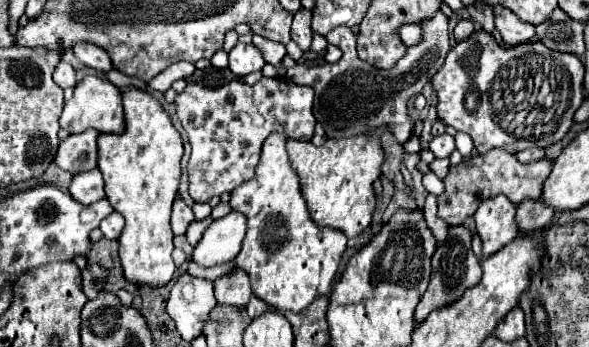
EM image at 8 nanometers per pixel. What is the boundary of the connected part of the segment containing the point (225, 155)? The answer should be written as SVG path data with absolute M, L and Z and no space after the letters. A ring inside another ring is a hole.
M259 79L255 85L245 85L241 81L229 81L223 87L209 89L203 85L187 85L183 93L177 95L177 117L183 129L189 135L191 157L187 163L189 173L189 195L197 203L207 203L211 197L231 193L241 183L249 181L255 175L255 167L259 163L261 145L271 133L281 133L287 139L305 139L309 141L315 133L315 117L313 117L313 89L295 85L287 79Z

